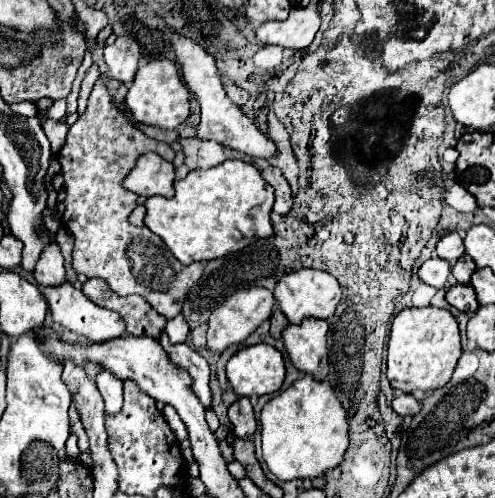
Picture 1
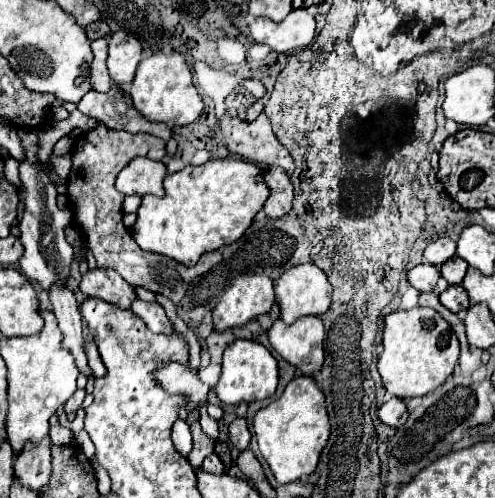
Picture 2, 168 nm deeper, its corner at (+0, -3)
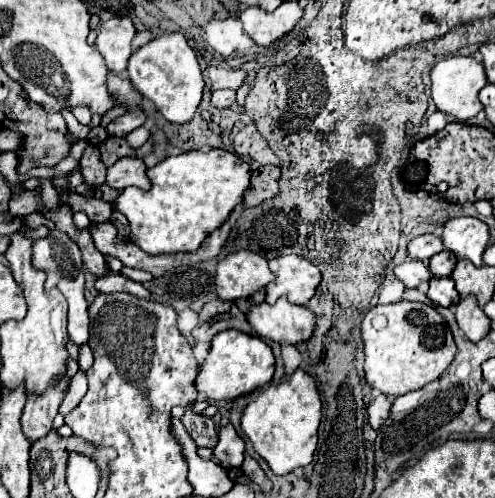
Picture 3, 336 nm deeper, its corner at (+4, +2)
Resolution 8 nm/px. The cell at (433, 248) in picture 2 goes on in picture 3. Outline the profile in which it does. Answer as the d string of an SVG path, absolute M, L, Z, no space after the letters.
M426 233L426 235L420 235L416 239L412 239L408 243L408 255L412 259L418 259L418 261L426 261L430 259L432 255L440 253L444 249L442 241L438 235L432 235L432 233Z

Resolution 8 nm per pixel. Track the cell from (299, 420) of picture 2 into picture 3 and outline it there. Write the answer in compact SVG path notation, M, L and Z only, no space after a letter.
M302 369L284 375L282 383L268 385L242 415L242 431L252 441L256 453L266 459L276 475L290 473L296 467L306 467L316 451L318 425L322 419L322 401L316 381Z

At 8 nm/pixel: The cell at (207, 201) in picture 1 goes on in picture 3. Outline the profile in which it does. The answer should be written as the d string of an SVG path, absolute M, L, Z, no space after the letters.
M188 151L166 157L148 169L152 181L150 191L138 187L124 189L112 203L114 211L126 215L130 223L130 241L148 255L192 253L200 243L226 221L236 205L244 201L250 183L250 165L230 151Z

